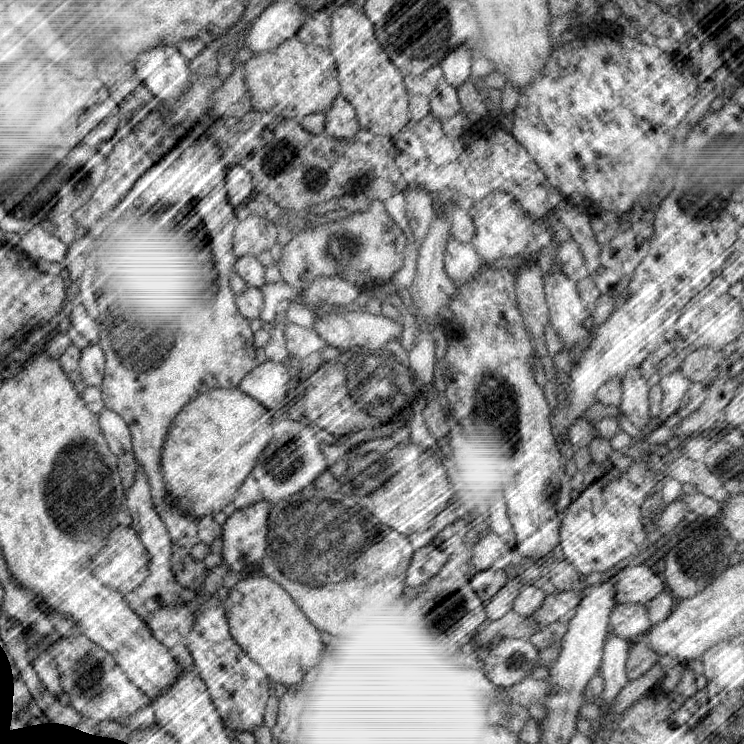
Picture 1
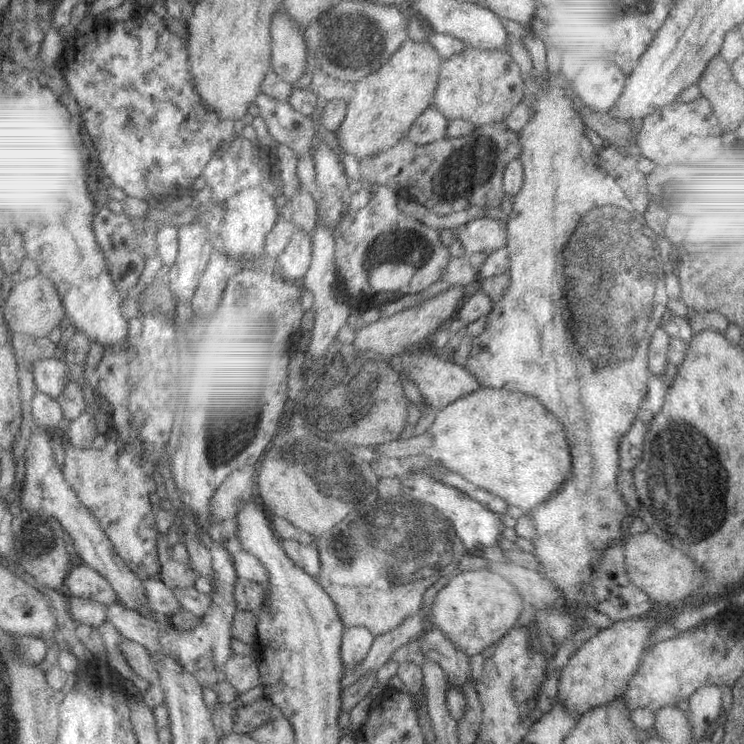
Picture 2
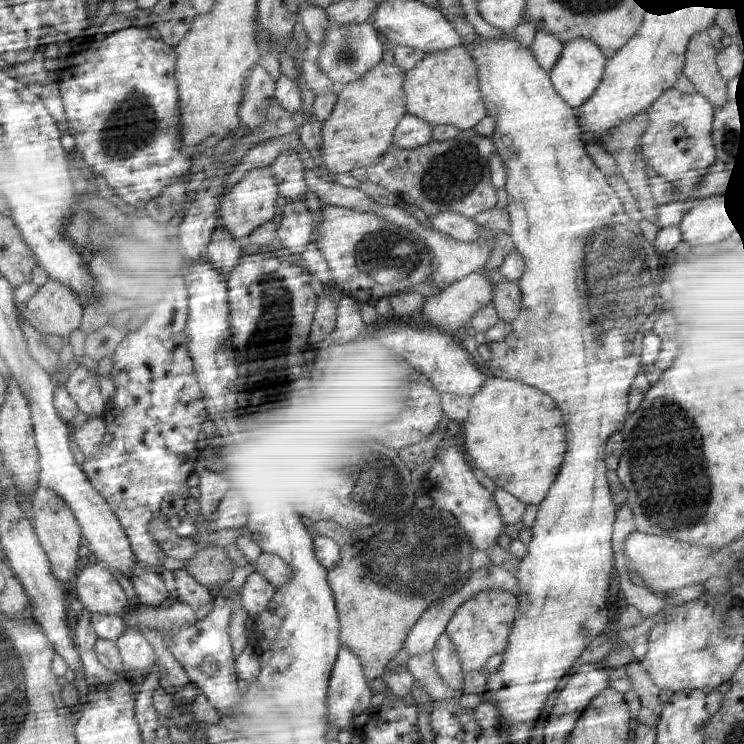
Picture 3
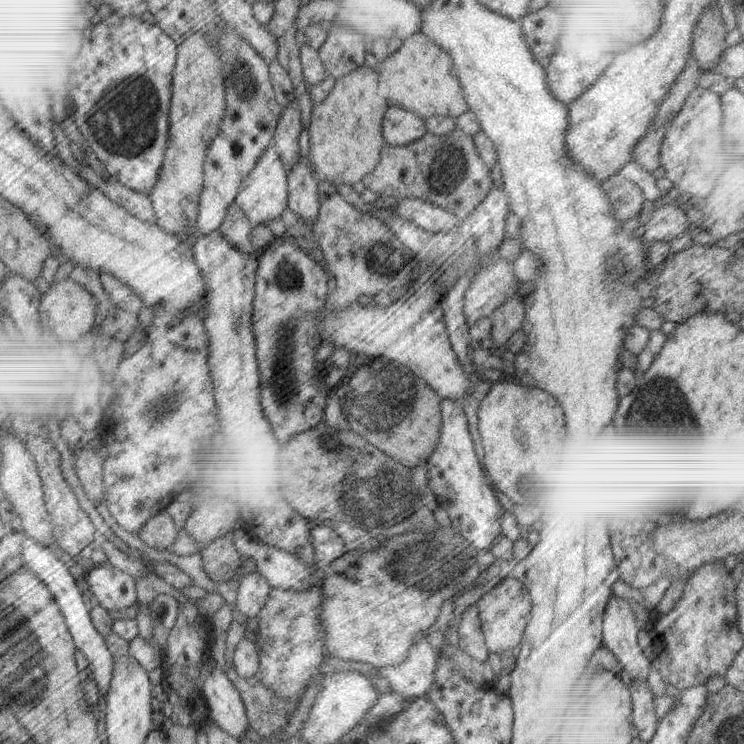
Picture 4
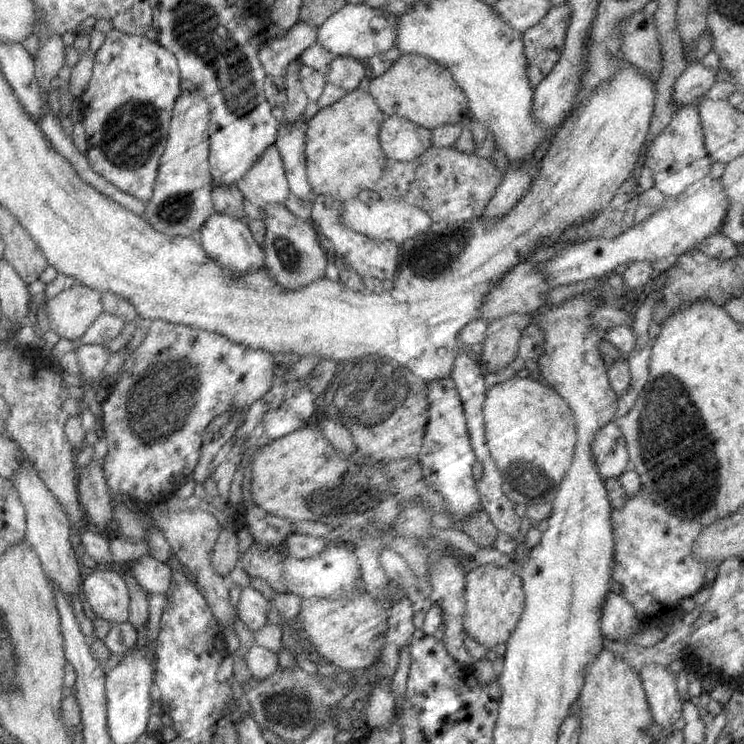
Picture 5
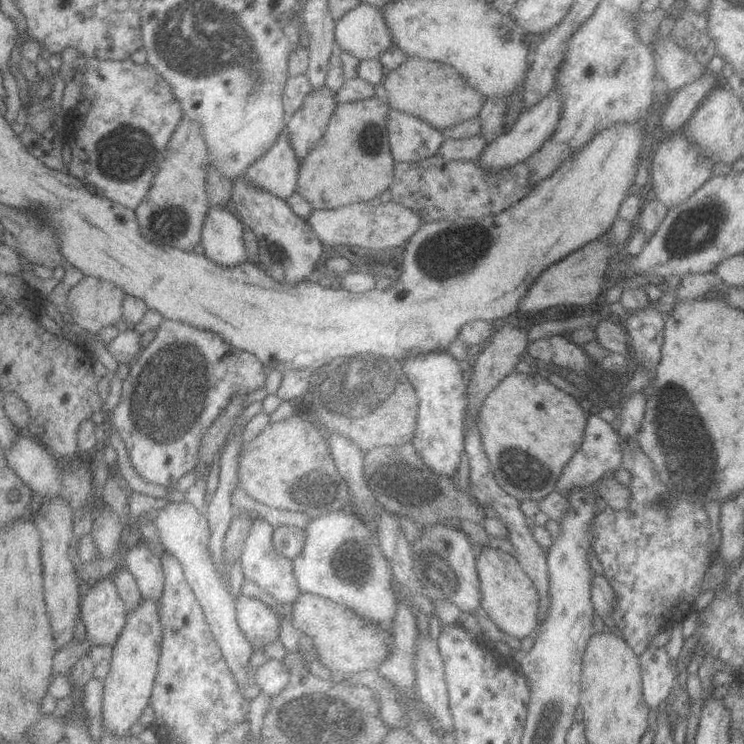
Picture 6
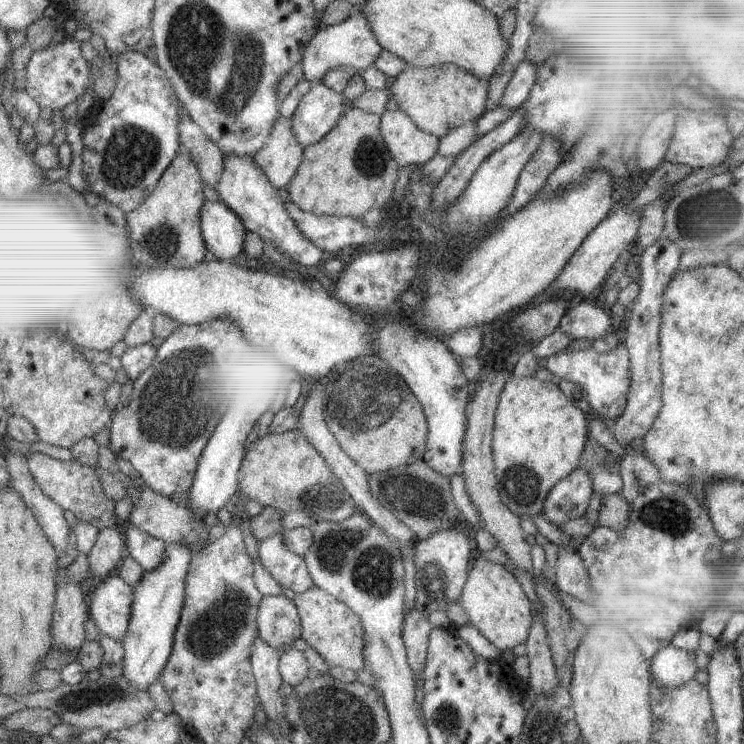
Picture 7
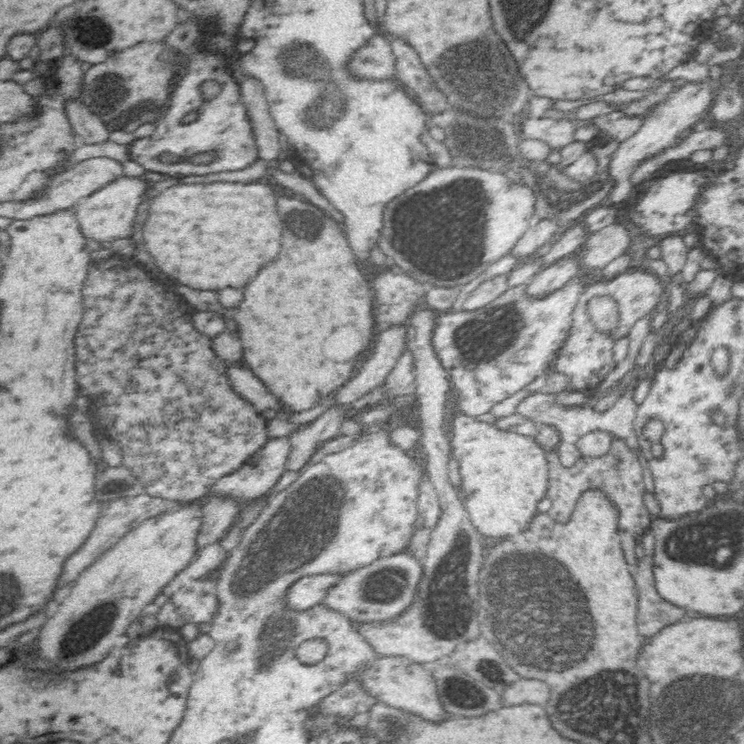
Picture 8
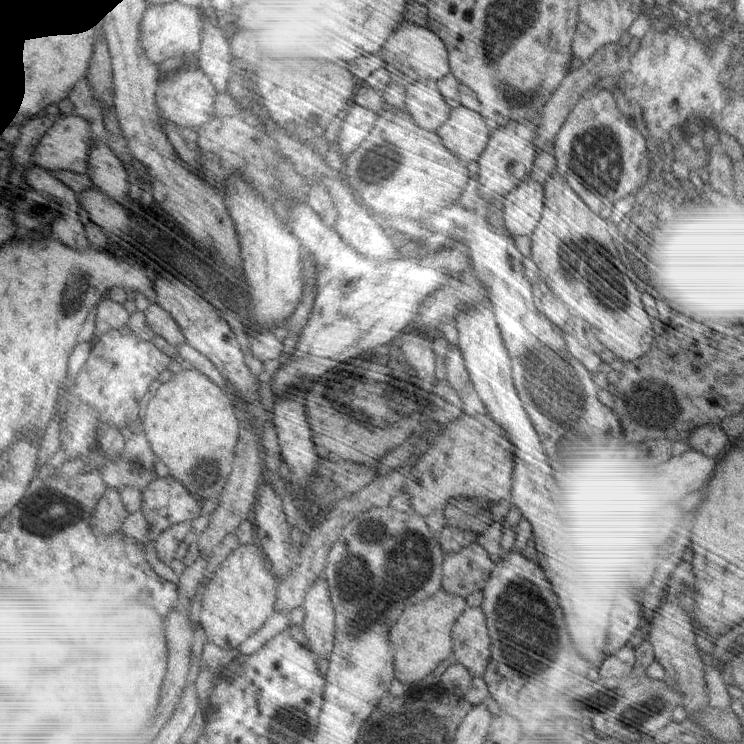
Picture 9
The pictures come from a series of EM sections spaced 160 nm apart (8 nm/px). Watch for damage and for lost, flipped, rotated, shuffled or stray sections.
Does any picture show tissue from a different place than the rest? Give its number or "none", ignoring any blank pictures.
8

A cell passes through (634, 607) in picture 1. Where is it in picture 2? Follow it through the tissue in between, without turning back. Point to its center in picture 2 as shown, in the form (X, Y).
(202, 651)

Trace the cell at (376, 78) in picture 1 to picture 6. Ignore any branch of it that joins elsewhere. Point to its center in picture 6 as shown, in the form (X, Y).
(354, 162)

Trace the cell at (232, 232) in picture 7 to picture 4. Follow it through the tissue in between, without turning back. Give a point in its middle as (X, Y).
(231, 272)

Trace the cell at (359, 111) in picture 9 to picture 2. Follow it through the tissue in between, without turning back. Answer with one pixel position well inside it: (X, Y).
(428, 127)

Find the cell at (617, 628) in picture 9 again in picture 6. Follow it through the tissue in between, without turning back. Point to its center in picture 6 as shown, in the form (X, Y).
(106, 615)

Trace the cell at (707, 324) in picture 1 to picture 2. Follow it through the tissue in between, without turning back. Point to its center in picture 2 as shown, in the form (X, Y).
(36, 307)

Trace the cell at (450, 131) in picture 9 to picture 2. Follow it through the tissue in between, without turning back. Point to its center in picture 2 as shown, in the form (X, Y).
(242, 225)

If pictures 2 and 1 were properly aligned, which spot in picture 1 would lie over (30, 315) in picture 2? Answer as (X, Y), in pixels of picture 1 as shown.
(707, 329)

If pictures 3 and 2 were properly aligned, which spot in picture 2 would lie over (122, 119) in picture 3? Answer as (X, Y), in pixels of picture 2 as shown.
(131, 110)

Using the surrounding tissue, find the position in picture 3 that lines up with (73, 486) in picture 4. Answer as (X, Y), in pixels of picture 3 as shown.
(76, 476)

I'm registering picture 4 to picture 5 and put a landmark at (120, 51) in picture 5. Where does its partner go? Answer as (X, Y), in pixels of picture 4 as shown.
(111, 38)

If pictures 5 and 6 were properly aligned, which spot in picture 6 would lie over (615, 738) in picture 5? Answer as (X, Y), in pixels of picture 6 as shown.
(609, 732)

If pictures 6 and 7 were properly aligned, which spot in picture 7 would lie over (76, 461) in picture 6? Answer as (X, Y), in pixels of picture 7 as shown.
(76, 466)

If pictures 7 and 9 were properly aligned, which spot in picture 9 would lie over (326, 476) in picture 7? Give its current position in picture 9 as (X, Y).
(414, 468)

